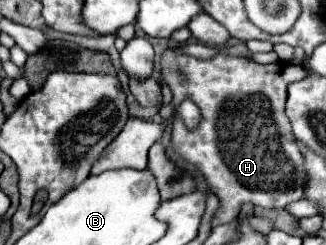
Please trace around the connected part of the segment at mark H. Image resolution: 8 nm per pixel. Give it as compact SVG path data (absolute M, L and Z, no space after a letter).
M168 49L162 55L162 79L172 89L172 103L180 105L184 99L192 99L202 111L202 121L194 131L188 131L176 119L172 125L172 147L202 173L210 185L208 189L220 201L212 229L234 221L244 203L264 209L286 209L304 197L308 183L306 165L284 113L288 83L304 77L304 67L282 61L260 65L244 57L226 55L196 59L178 53L178 49Z

